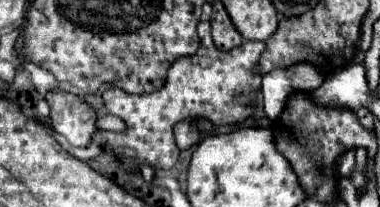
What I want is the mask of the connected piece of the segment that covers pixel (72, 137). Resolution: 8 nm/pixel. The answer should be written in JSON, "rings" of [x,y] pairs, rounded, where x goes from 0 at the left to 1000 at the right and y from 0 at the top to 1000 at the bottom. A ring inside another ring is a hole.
{"rings":[[[163,435],[126,444],[121,483],[132,502],[137,618],[163,647],[189,705],[226,715],[253,638],[247,522],[237,522],[221,473]]]}

